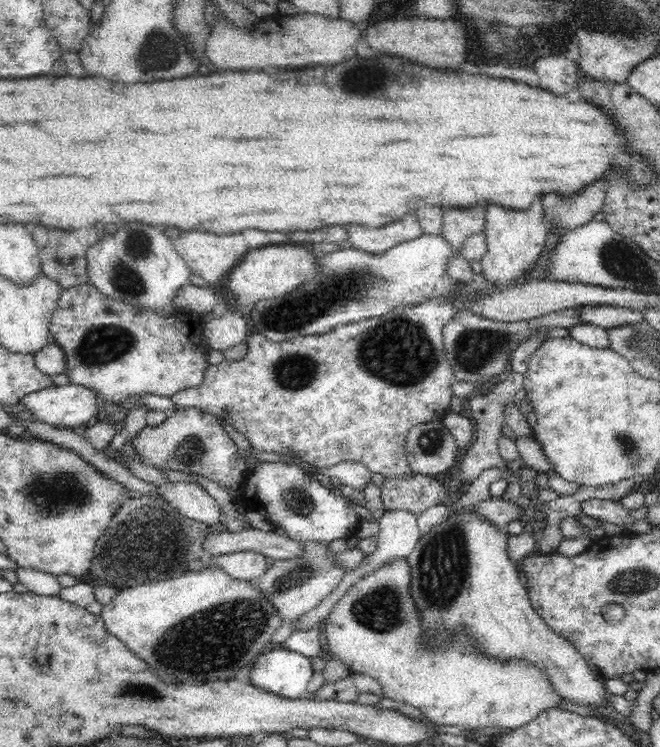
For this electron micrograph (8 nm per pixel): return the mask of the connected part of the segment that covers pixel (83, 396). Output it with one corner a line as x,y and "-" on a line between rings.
70,384
32,392
23,396
19,404
36,421
67,429
86,423
102,405
92,391

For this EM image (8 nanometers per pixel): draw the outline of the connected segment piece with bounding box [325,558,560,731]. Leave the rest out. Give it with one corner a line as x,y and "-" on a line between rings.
396,558
382,564
378,570
362,577
334,604
326,618
326,644
344,661
351,672
365,674
377,680
386,698
396,704
409,704
436,725
458,726
466,731
483,728
516,729
532,722
544,709
556,707
559,698
548,679
533,666
519,660
499,662
482,656
471,646
469,638
460,632
452,644
429,650
419,640
419,620
409,593
409,568
406,558

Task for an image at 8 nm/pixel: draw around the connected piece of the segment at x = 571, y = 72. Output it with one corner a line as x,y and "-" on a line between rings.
546,54
533,64
539,78
539,89
562,96
578,84
579,61
572,61
562,54

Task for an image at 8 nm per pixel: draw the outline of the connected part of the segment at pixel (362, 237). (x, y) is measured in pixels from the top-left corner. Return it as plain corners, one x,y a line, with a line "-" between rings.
406,214
400,220
386,224
382,228
356,224
348,230
350,238
345,244
371,254
383,254
395,248
398,244
415,240
422,234
423,230
416,214

